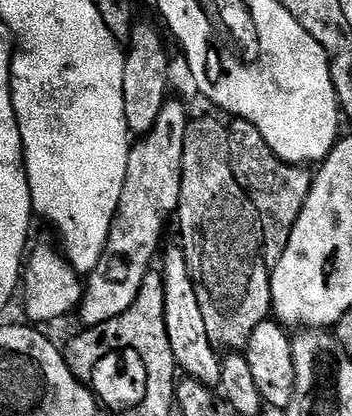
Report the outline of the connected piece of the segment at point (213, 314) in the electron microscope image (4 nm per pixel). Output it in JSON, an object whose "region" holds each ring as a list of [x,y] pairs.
{"region":[[[217,116],[196,118],[191,120],[184,131],[184,159],[182,160],[182,186],[180,187],[180,203],[176,220],[178,229],[182,232],[182,242],[180,248],[186,257],[190,278],[196,291],[196,303],[200,303],[200,312],[204,315],[204,328],[208,330],[208,339],[219,350],[222,351],[242,351],[250,341],[252,331],[260,327],[272,313],[272,291],[270,290],[271,270],[267,268],[262,250],[261,221],[257,217],[256,207],[249,201],[248,195],[241,189],[240,183],[233,177],[232,163],[229,161],[229,131],[225,124],[221,125],[217,121]]]}

